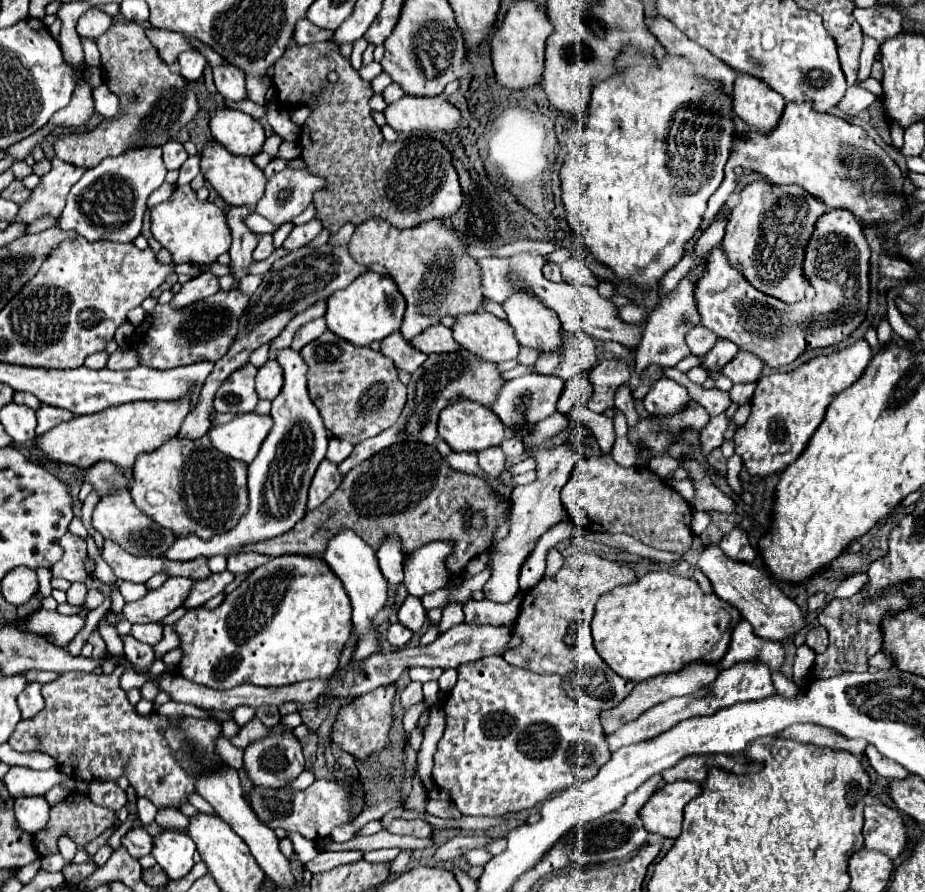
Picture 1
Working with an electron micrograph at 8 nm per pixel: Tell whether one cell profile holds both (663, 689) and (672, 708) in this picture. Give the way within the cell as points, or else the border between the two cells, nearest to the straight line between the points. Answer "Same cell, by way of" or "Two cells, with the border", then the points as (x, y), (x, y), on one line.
Two cells, with the border (620, 726), (633, 722), (643, 713), (646, 713), (646, 710), (660, 702), (665, 702), (673, 697), (693, 694), (714, 682), (718, 677)

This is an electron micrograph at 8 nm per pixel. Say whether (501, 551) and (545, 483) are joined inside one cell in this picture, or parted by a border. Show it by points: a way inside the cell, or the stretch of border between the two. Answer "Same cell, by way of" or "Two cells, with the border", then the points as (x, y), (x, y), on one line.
Same cell, by way of (529, 533)

